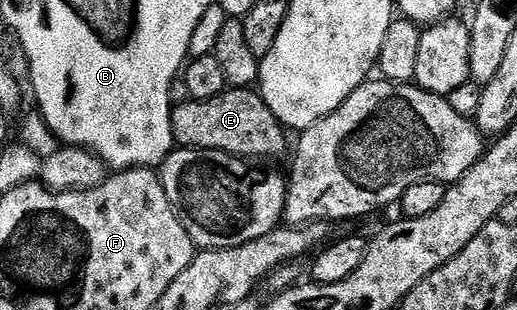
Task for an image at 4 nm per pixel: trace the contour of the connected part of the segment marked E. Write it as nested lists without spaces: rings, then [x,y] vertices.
[[[228,88],[220,96],[209,100],[185,99],[185,104],[177,103],[172,110],[172,139],[181,148],[201,148],[202,150],[218,150],[240,160],[255,162],[255,160],[276,160],[284,151],[289,151],[289,133],[280,119],[266,106],[259,91],[252,88]]]

